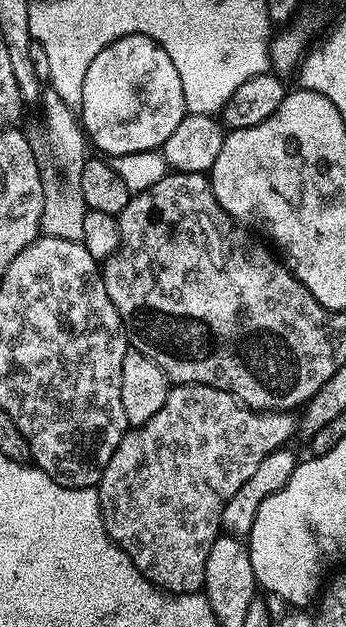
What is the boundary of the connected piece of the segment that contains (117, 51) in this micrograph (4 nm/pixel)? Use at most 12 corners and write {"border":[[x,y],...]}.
{"border":[[119,37],[83,77],[98,152],[156,151],[186,115],[171,57]]}

